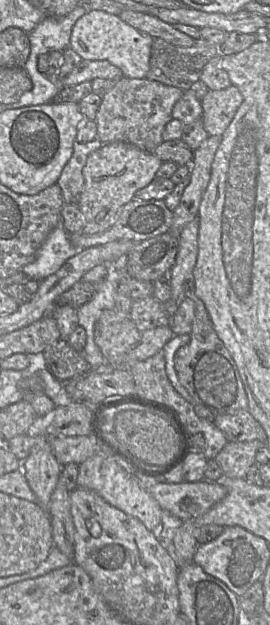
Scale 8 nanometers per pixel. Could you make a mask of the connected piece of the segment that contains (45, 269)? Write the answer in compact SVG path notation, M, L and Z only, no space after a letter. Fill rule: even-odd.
M60 224L48 235L39 248L35 260L22 269L30 280L42 281L56 273L60 267L81 249L70 241L70 234Z

